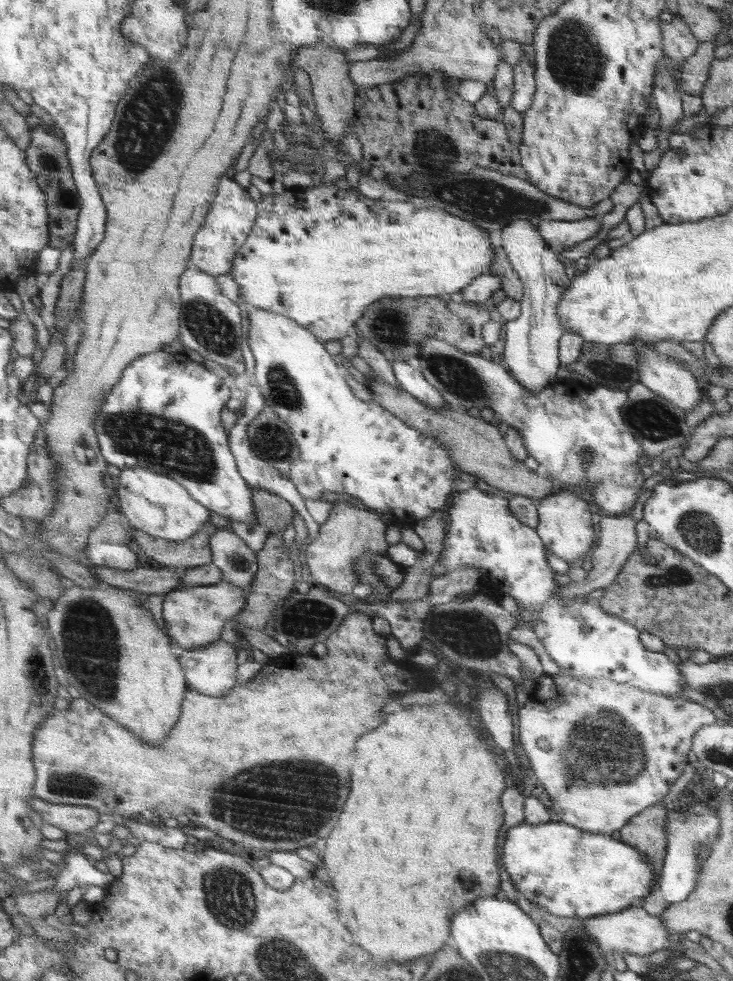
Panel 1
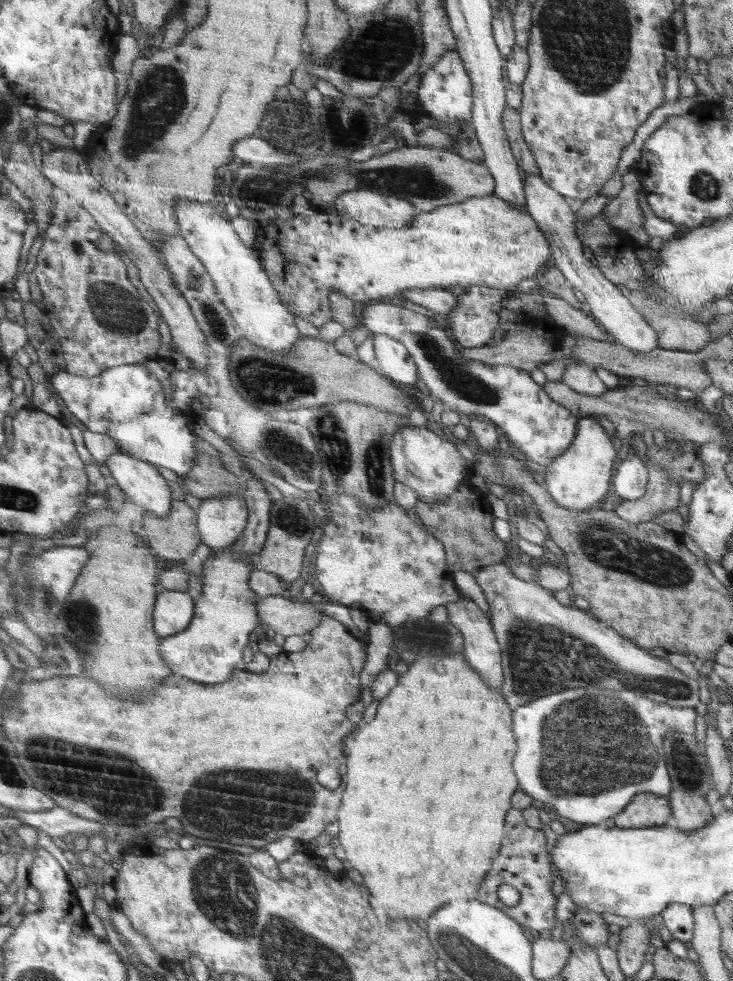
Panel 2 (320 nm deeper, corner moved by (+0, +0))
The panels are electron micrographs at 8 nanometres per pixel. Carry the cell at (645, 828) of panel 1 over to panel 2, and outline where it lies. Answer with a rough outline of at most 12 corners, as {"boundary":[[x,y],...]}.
{"boundary":[[640,794],[614,817],[623,829],[662,826],[668,798]]}

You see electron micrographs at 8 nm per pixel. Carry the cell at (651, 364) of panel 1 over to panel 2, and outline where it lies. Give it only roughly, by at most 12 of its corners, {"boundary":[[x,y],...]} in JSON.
{"boundary":[[540,176],[525,197],[552,264],[613,342],[658,350],[657,332],[576,236],[569,199]]}

